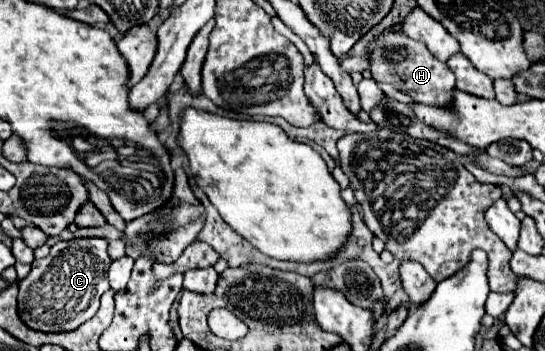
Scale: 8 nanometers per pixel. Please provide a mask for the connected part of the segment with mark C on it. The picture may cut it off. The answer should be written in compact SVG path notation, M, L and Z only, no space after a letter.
M71 239L55 243L49 257L35 259L31 273L17 283L17 311L21 321L29 329L43 333L75 331L97 313L99 297L109 289L109 265L111 259L105 239Z

